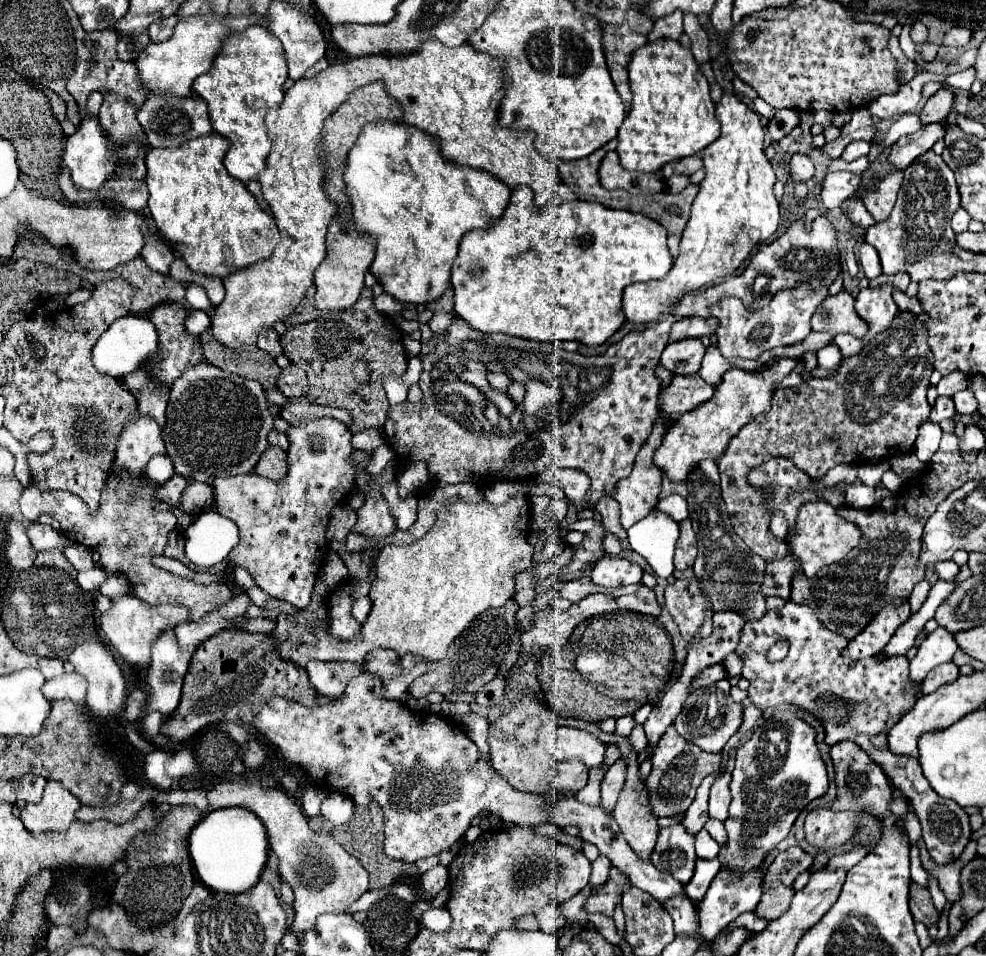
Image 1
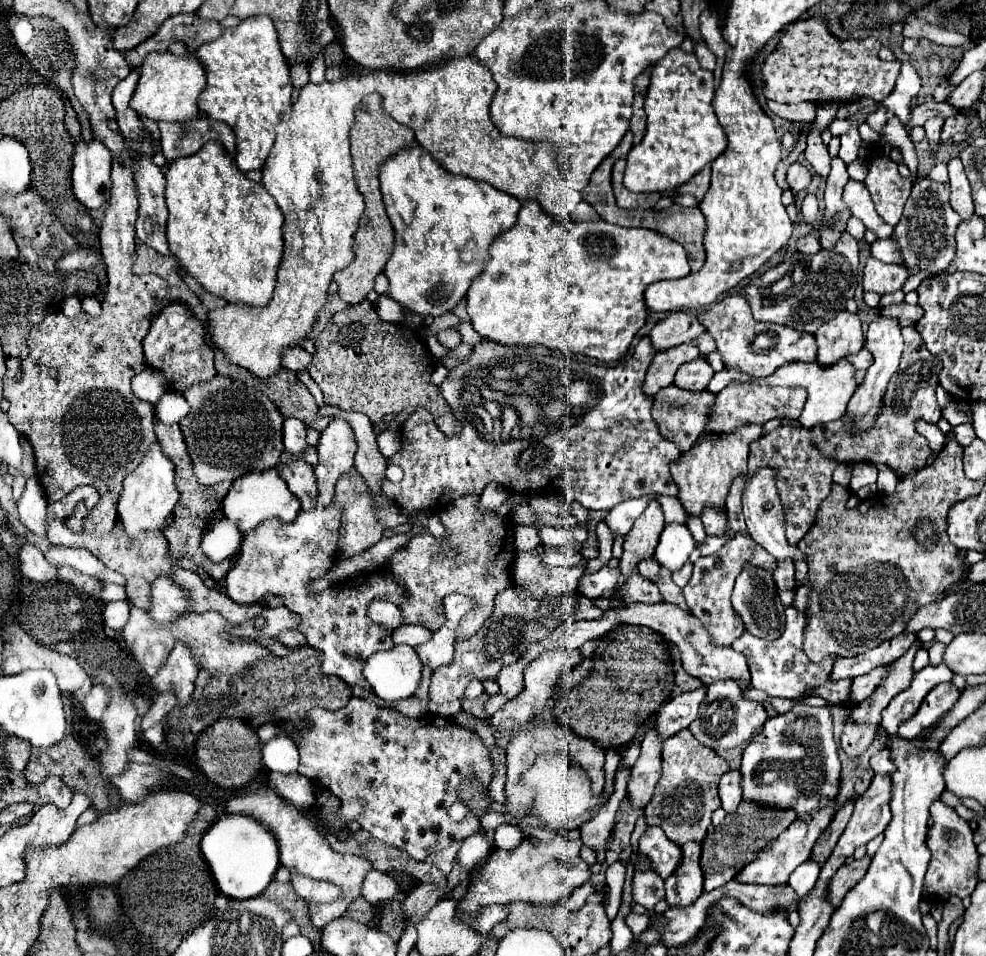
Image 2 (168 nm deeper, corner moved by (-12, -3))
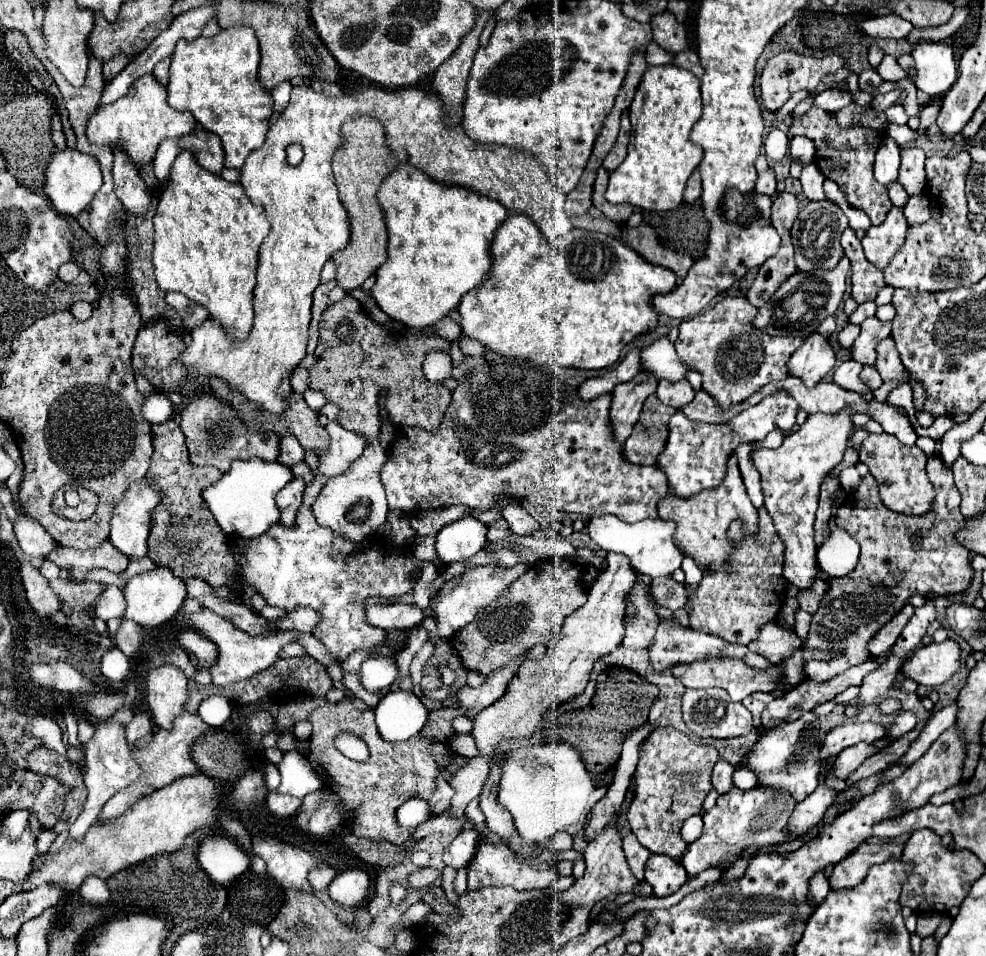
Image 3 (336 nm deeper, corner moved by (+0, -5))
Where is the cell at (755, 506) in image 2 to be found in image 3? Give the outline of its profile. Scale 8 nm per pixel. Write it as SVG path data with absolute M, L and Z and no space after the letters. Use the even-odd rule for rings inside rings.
M844 410L836 416L816 418L810 414L808 420L784 436L784 442L776 450L760 448L752 454L752 462L762 478L764 506L770 512L780 538L786 544L786 564L784 578L794 584L798 590L810 590L818 572L816 572L816 544L814 544L814 514L818 508L820 484L828 470L842 462L846 450L848 430L852 428L852 412Z

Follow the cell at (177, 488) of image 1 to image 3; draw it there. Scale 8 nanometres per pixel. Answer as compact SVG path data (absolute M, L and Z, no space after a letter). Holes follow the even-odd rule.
M174 420L152 424L151 430L154 432L154 454L146 480L160 492L160 504L152 510L148 558L156 562L156 566L168 566L182 580L198 576L212 586L232 584L240 574L236 552L202 498L202 490L212 484L212 478L218 478L220 472L190 462L182 430Z

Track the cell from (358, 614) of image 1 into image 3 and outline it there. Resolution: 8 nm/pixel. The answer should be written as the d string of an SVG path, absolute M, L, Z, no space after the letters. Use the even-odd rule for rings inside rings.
M376 604L366 608L366 620L368 624L378 626L386 632L410 630L422 624L424 610L416 604Z

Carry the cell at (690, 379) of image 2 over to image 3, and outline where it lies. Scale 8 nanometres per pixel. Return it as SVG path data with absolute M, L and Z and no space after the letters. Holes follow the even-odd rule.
M680 380L676 384L670 384L670 382L660 382L658 384L658 390L656 390L656 396L662 404L666 406L672 406L676 410L682 410L686 404L692 402L692 396L694 396L694 390L690 386L688 380Z

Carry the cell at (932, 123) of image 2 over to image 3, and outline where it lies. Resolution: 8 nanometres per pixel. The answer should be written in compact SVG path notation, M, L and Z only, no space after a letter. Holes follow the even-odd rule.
M918 148L902 150L902 154L900 154L900 176L898 176L898 182L908 192L908 196L922 194L924 188L926 188L924 186L924 182L926 182L924 162L926 162L926 156Z

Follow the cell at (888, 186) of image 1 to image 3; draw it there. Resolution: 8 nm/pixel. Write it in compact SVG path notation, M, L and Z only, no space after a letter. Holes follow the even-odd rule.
M812 106L804 116L792 118L788 132L806 136L814 142L816 166L820 168L824 178L838 184L838 188L844 192L850 206L864 210L874 226L884 222L888 210L892 208L892 202L888 198L886 186L876 182L876 178L872 174L872 164L874 164L876 150L882 144L880 136L886 136L886 132L880 132L880 130L874 130L874 128L868 128L868 126L842 128L836 122L836 116L832 112L826 112L818 106Z

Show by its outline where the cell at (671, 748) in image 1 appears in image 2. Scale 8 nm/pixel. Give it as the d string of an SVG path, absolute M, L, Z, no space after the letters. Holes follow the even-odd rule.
M680 730L670 736L662 746L662 776L656 784L652 800L644 808L648 826L660 826L676 844L702 840L712 822L712 812L720 808L718 782L726 772L728 762L714 750L702 746L690 730Z

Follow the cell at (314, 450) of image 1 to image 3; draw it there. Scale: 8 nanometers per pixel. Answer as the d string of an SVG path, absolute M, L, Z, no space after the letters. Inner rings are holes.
M328 422L326 432L330 434L330 448L324 456L320 456L318 474L304 490L304 500L298 508L294 526L286 528L282 524L274 524L268 532L254 538L240 560L240 568L246 582L254 586L256 592L268 600L268 604L280 606L286 612L298 606L310 606L320 612L322 622L314 628L314 636L334 658L344 662L352 652L376 648L386 638L384 630L366 622L364 600L368 596L392 598L412 592L424 562L418 560L406 546L402 548L388 544L384 538L368 538L368 542L356 544L352 540L344 540L344 536L334 536L330 528L316 522L312 502L316 500L320 488L328 478L346 472L366 446L366 440L360 434L344 430L338 422Z

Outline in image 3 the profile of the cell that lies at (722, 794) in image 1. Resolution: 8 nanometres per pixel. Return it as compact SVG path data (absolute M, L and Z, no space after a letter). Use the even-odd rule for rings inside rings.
M722 758L714 764L712 786L718 790L718 794L724 794L724 792L732 790L732 772L734 772L734 766L730 762L722 760Z

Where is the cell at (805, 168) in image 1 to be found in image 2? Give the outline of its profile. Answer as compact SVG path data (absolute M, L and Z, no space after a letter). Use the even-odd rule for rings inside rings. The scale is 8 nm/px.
M794 162L790 168L788 168L788 184L792 190L800 192L800 190L806 190L808 184L812 182L812 174L806 166L802 166L800 162Z

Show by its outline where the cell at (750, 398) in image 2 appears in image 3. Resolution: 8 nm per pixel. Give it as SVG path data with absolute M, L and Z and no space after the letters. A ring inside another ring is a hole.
M776 392L766 396L758 406L744 410L722 426L696 424L682 412L676 412L668 422L668 444L664 452L660 452L660 460L656 462L656 466L666 474L672 494L678 498L690 498L706 488L716 488L724 480L728 458L740 444L762 442L772 430L790 434L796 424L796 410L798 404L796 400L792 400L792 396L788 396L786 392Z

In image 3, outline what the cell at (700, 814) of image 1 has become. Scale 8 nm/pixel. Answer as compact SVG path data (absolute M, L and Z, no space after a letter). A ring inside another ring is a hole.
M650 856L644 866L644 880L654 888L654 896L668 896L686 882L686 870L668 856Z

